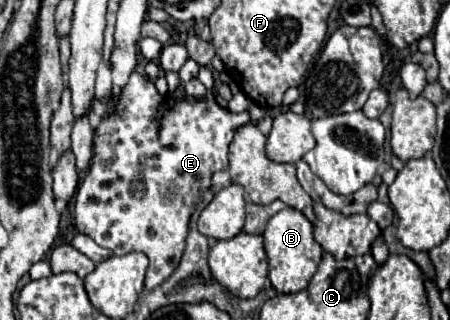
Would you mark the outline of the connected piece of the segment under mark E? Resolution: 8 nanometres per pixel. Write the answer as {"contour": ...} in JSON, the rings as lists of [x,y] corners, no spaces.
{"contour":[[[132,72],[112,112],[104,116],[94,130],[92,166],[76,194],[74,214],[78,230],[90,236],[96,244],[112,250],[116,256],[144,252],[150,260],[144,286],[148,290],[156,288],[180,264],[182,252],[186,248],[190,214],[194,212],[200,194],[210,188],[212,174],[218,170],[228,170],[228,146],[234,140],[238,128],[248,122],[248,112],[234,114],[218,106],[212,96],[200,100],[188,96],[162,96],[154,82],[150,82],[144,74]]]}

